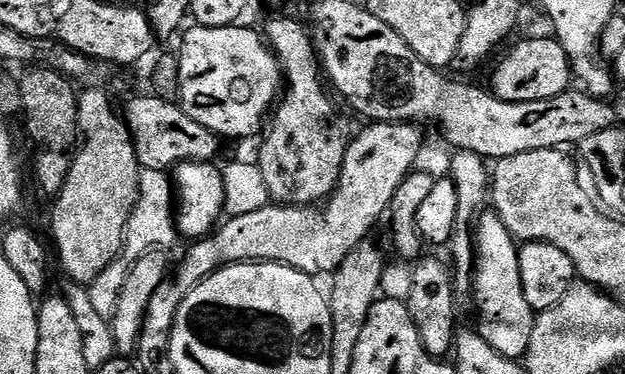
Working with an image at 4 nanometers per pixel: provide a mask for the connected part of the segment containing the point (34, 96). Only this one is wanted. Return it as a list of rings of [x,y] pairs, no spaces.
[[[36,65],[18,79],[18,107],[24,110],[24,123],[32,143],[40,147],[36,151],[36,179],[52,197],[60,194],[66,177],[82,146],[80,118],[78,117],[78,91],[68,76],[50,69],[47,65]]]

